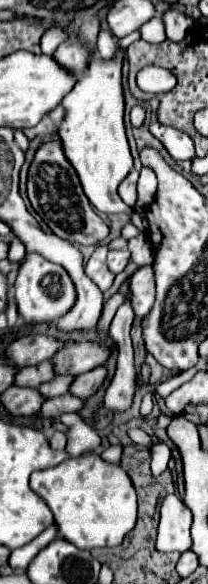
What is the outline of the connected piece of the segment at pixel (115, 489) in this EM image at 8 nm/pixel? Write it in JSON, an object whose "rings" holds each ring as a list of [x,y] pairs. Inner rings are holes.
{"rings":[[[81,455],[75,459],[67,459],[65,463],[31,473],[31,489],[47,503],[55,517],[57,533],[65,541],[73,543],[77,549],[95,549],[95,547],[117,547],[123,543],[125,535],[133,531],[137,523],[137,495],[129,475],[119,467],[105,463],[97,455]]]}

